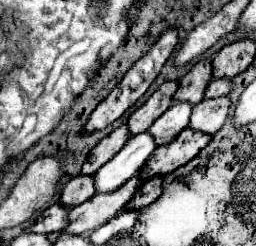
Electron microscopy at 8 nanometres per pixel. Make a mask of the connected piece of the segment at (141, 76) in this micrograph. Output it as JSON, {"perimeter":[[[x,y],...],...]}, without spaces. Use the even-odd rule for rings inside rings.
{"perimeter":[[[168,29],[158,41],[156,41],[156,45],[140,59],[140,61],[136,61],[134,63],[134,67],[124,75],[124,79],[116,85],[116,89],[92,111],[92,115],[90,115],[90,119],[86,121],[86,125],[84,125],[84,129],[82,129],[82,133],[94,133],[94,131],[100,131],[100,129],[104,129],[104,127],[108,127],[110,123],[114,123],[116,119],[120,119],[146,91],[148,91],[148,87],[152,85],[152,81],[158,77],[158,73],[160,73],[160,69],[162,69],[162,65],[166,63],[166,59],[170,57],[170,53],[174,51],[174,45],[176,45],[176,41],[178,41],[178,37],[176,37],[176,29]]]}

